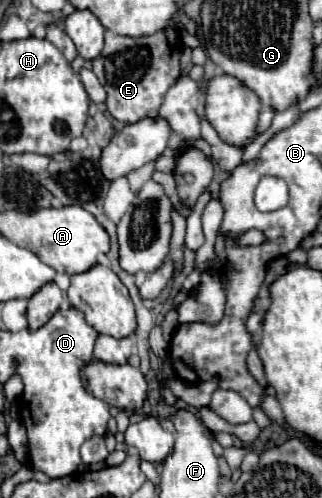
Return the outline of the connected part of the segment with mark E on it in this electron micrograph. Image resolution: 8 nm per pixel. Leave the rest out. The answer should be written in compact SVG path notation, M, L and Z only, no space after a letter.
M105 31L105 47L93 61L93 73L107 91L105 105L109 113L123 125L131 125L147 117L159 117L159 107L167 89L181 75L179 57L181 45L171 45L165 31L157 31L147 37L123 37L113 31Z

